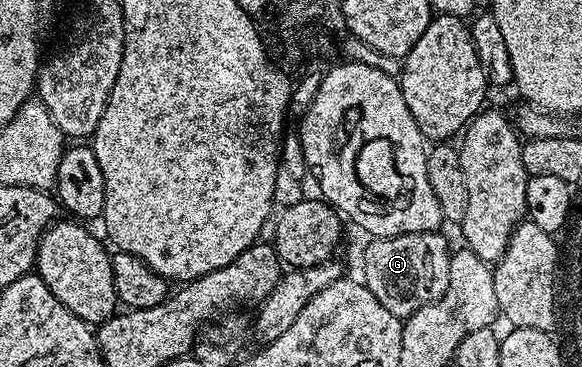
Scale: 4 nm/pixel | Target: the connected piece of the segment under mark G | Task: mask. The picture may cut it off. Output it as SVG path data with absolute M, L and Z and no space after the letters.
M442 232L372 238L363 253L363 283L391 314L407 318L419 307L438 301L447 289L451 245Z

